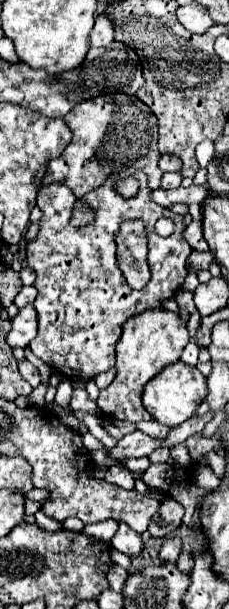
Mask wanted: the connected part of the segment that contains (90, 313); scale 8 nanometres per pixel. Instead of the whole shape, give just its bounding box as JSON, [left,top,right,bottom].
[25,169,191,381]

